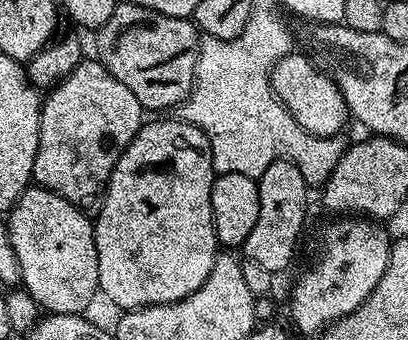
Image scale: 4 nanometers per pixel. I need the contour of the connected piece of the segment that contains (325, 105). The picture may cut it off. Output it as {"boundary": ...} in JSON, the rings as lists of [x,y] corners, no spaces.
{"boundary":[[[293,51],[277,57],[270,75],[270,87],[302,131],[310,131],[310,135],[319,137],[335,137],[345,132],[344,124],[350,121],[346,99],[342,99],[336,80],[328,76],[311,56],[303,57],[299,51]]]}

